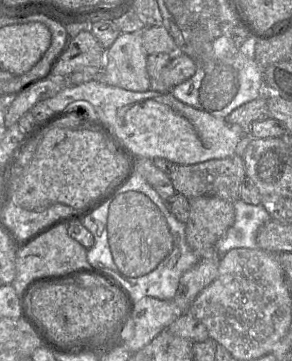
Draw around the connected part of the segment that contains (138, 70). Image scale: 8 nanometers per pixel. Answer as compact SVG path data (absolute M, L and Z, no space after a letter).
M139 30L133 33L121 33L120 36L115 40L115 42L106 50L106 59L104 63L104 68L102 69L101 78L95 78L95 79L102 79L108 85L119 87L119 88L129 90L129 91L145 92L145 91L150 90L150 78L147 72L147 65L146 65L148 54L145 51L142 44L142 32L143 30Z

